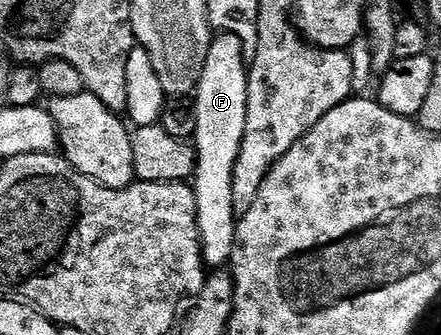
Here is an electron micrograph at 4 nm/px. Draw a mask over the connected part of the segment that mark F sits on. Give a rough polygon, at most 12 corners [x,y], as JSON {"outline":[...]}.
{"outline":[[217,32],[195,93],[191,181],[206,267],[226,267],[249,69]]}

